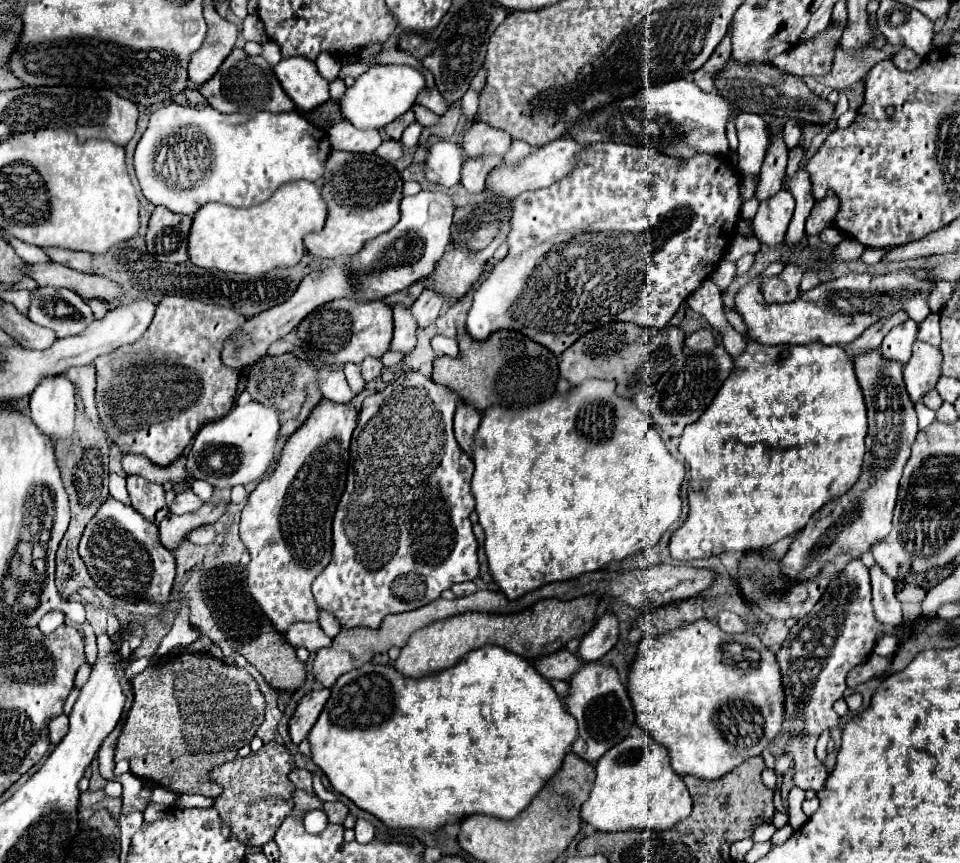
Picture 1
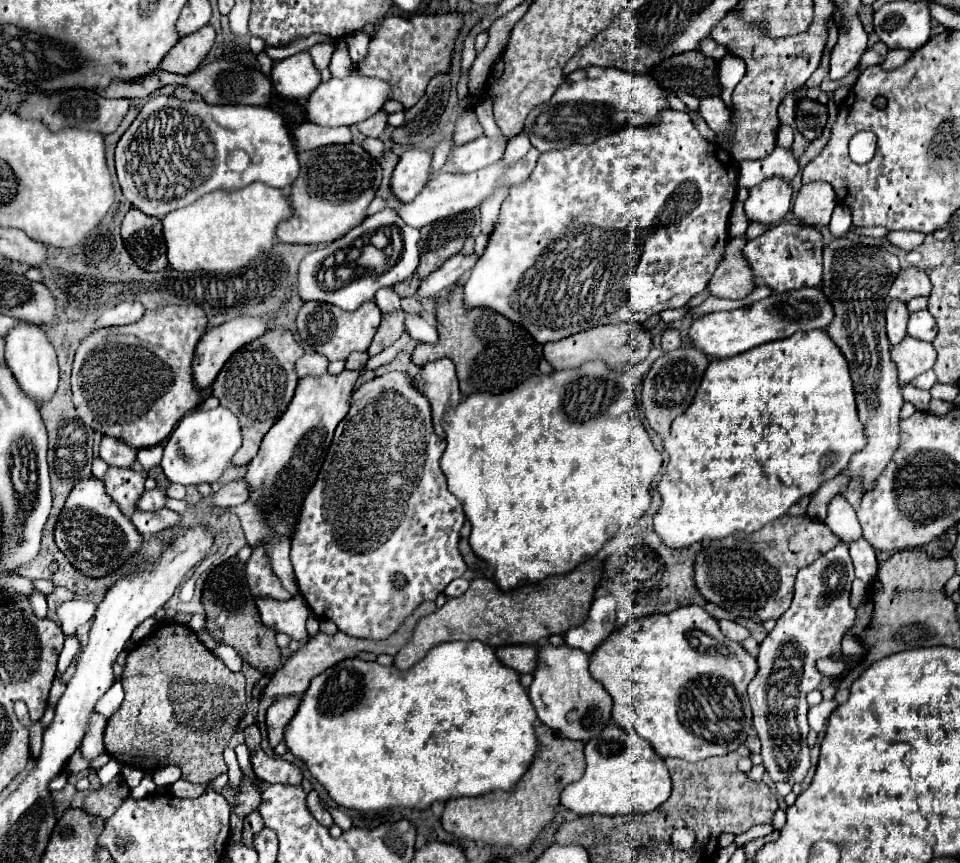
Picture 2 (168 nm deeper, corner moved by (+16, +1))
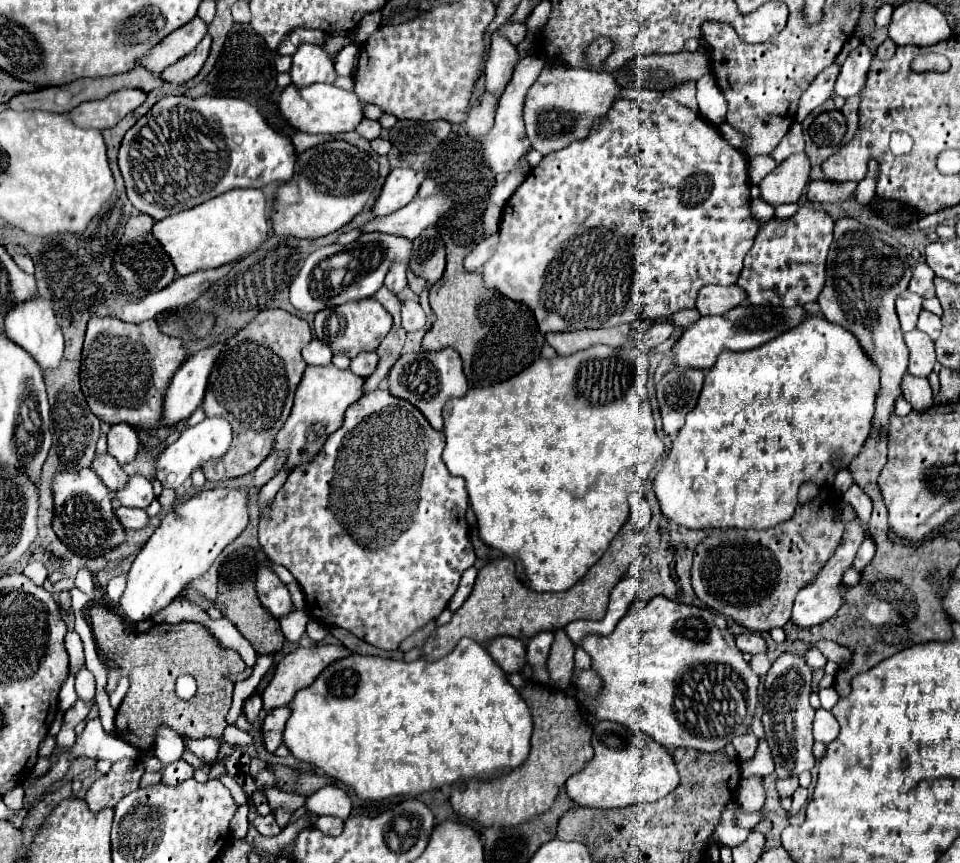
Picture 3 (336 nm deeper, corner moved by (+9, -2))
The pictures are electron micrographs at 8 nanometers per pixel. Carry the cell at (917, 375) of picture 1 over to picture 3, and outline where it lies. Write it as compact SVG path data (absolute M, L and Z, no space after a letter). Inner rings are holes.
M915 329L905 333L905 343L909 347L909 373L915 377L927 377L935 367L935 347L933 341Z

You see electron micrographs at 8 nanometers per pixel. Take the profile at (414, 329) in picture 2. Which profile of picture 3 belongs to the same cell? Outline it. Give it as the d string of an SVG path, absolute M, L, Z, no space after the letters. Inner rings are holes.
M405 301L401 305L401 319L403 319L403 329L407 333L419 331L419 329L423 329L427 325L427 317L425 317L421 305L415 303L415 301Z

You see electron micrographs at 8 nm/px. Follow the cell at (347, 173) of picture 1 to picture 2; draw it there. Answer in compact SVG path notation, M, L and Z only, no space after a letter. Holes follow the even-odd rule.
M334 144L300 152L300 176L290 190L294 214L292 220L284 220L280 222L280 228L276 228L278 240L286 244L328 244L344 236L364 220L364 212L372 202L380 180L380 164L358 144Z

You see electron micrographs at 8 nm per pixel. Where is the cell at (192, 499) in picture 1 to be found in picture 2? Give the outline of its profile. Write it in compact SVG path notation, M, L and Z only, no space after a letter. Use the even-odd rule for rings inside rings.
M154 488L154 490L144 490L144 496L140 496L140 502L136 502L138 508L142 508L144 512L152 512L152 510L160 510L164 508L164 502L166 502L166 494L164 490L160 488Z

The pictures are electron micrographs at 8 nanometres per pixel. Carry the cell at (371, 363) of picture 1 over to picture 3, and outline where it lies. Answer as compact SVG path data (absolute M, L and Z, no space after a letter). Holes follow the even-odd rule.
M359 353L359 355L351 361L351 371L353 371L355 375L359 375L359 377L369 377L369 375L375 371L377 363L379 363L377 353Z

